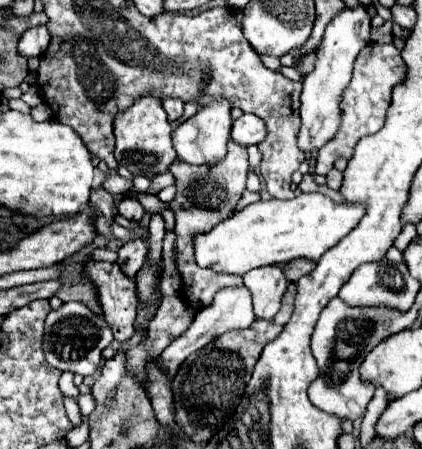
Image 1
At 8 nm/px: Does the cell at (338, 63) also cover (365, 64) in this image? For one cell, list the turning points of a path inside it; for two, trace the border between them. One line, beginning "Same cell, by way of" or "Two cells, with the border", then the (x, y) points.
Two cells, with the border (330, 143), (331, 140), (335, 139), (339, 126), (342, 124), (343, 96), (351, 83), (355, 60), (359, 52), (370, 42)

